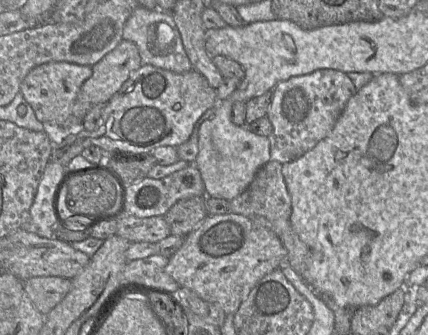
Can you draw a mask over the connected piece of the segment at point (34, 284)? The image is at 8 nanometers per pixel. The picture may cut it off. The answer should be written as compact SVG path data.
M36 276L23 282L23 288L35 308L44 316L70 291L70 279L56 276Z

